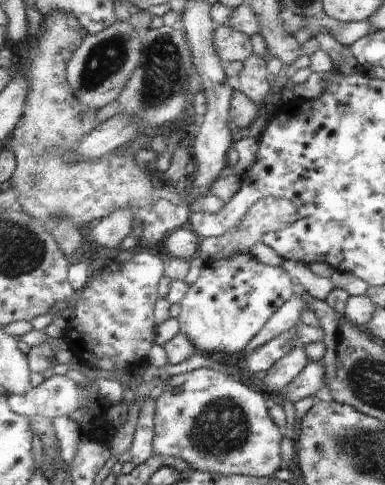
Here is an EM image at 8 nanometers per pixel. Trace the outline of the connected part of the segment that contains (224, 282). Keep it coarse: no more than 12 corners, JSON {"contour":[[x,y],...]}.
{"contour":[[249,253],[205,264],[177,317],[203,354],[245,353],[295,294]]}

